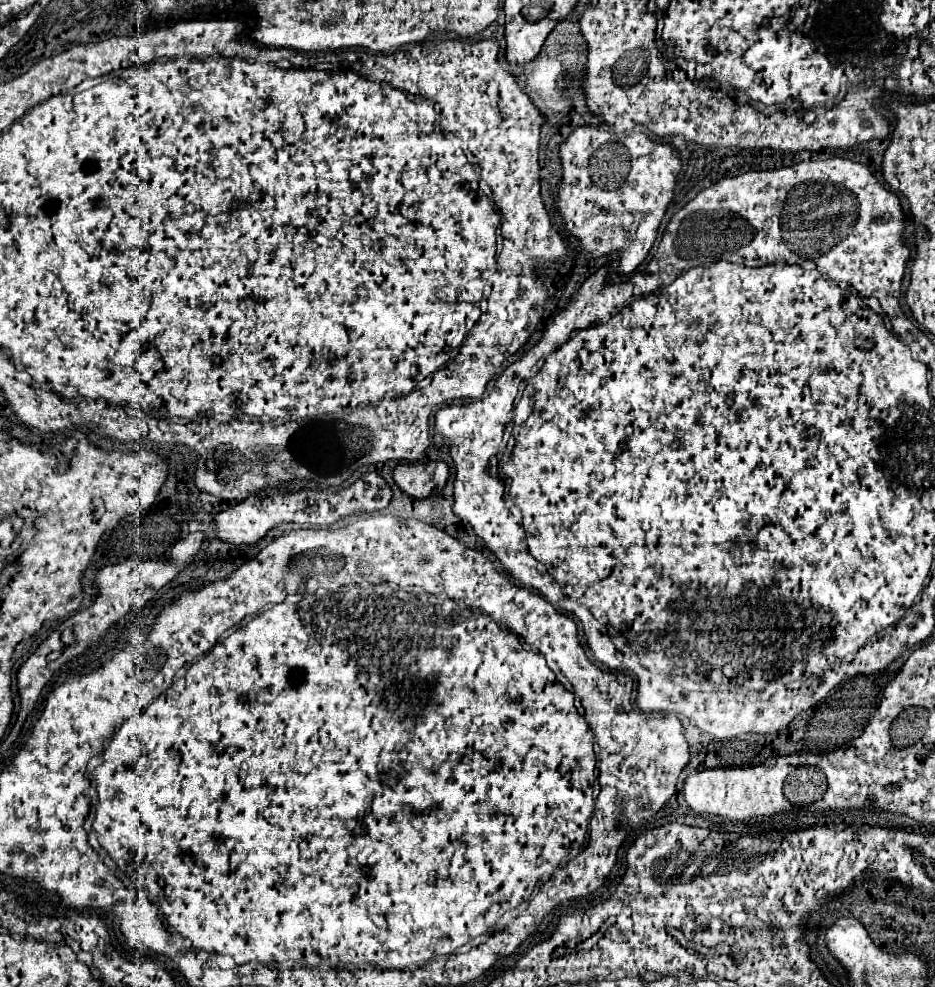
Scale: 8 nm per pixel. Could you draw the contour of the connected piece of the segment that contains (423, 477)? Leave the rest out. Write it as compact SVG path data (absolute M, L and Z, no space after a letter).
M431 461L431 465L405 463L395 467L393 479L401 487L401 491L405 491L409 497L425 499L433 491L445 487L449 479L449 465L443 461Z

